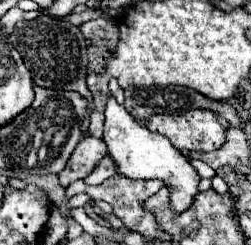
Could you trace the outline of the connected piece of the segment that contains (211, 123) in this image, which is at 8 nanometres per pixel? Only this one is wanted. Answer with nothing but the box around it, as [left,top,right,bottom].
[146,110,226,152]

